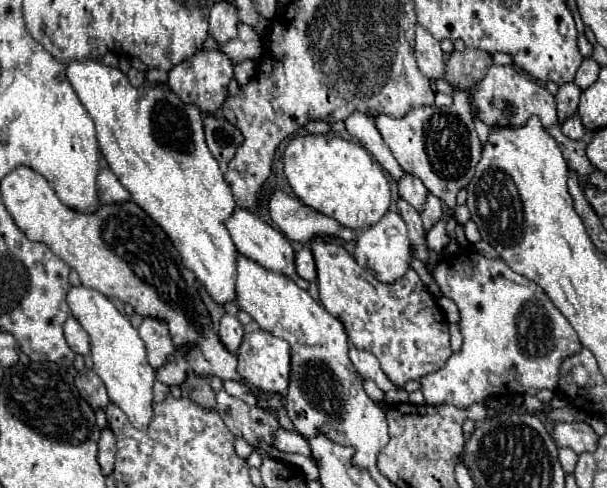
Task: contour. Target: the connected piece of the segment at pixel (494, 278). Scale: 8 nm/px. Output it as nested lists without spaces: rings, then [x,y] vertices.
[[[467,250],[439,262],[433,278],[443,296],[451,298],[459,308],[463,346],[457,354],[451,354],[443,368],[419,380],[427,404],[453,404],[457,408],[467,408],[471,404],[485,404],[489,396],[503,396],[503,392],[535,396],[543,388],[557,388],[561,362],[577,354],[581,350],[581,342],[569,320],[555,308],[551,298],[535,282],[513,272],[501,258],[491,260],[481,256],[477,250]]]

